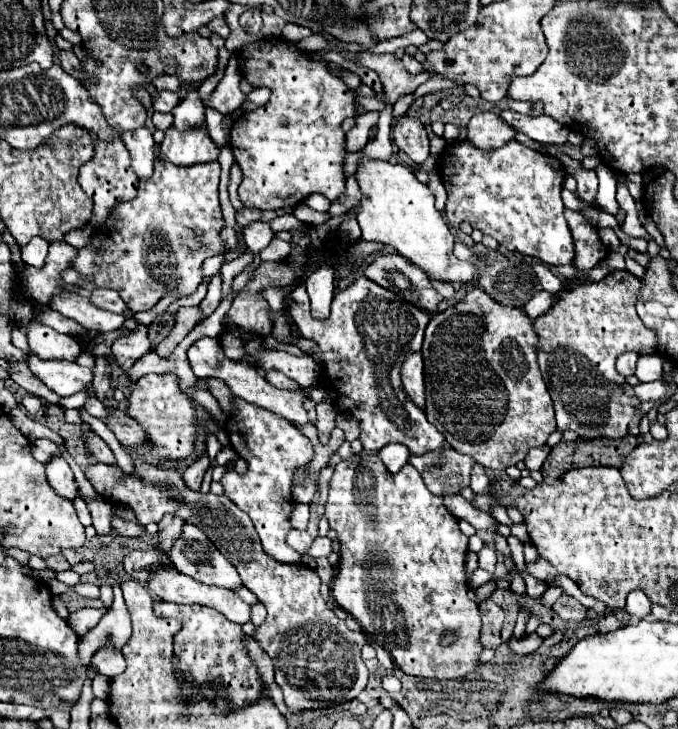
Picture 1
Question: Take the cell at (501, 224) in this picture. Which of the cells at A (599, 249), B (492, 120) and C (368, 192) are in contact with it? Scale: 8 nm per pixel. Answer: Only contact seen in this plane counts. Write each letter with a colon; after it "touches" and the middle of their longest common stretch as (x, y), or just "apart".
A: touches (571, 235)
B: touches (484, 149)
C: touches (447, 221)

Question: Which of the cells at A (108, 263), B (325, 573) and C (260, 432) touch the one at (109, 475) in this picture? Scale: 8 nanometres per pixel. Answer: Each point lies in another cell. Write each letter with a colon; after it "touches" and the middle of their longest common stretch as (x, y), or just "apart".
A: apart
B: touches (318, 575)
C: touches (257, 533)

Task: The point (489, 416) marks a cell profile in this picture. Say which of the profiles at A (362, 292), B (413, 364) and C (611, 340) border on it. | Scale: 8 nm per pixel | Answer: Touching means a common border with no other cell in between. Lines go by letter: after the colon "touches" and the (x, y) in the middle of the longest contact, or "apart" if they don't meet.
A: touches (435, 427)
B: touches (425, 385)
C: touches (543, 376)

